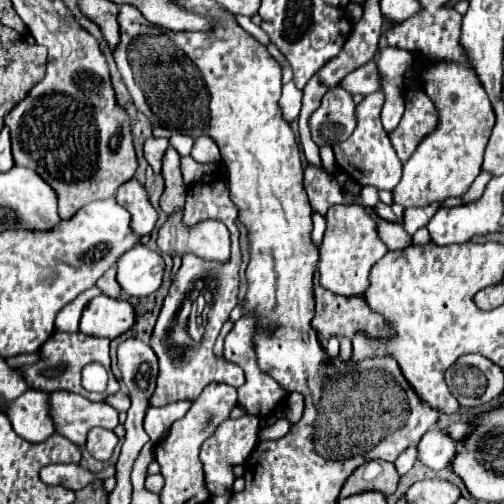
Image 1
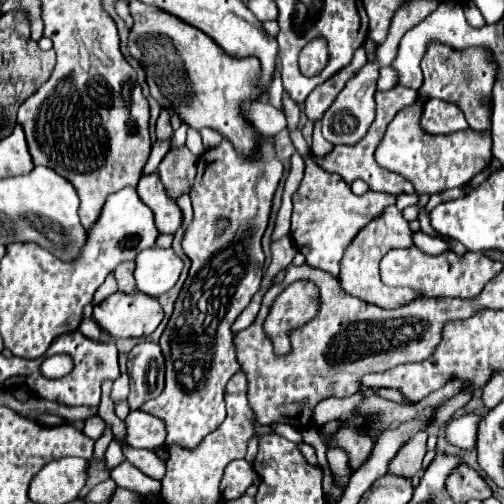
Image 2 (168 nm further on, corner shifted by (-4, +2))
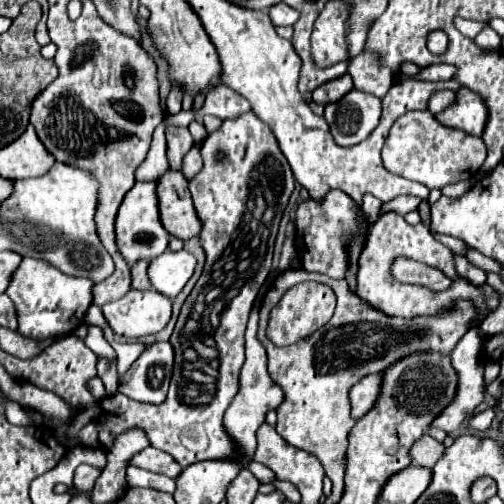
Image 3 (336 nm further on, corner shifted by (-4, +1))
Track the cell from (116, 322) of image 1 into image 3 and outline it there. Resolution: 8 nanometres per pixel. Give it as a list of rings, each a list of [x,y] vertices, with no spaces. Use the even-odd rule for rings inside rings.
[[[130,289],[122,299],[106,303],[102,311],[116,335],[138,339],[154,335],[166,327],[172,317],[172,299],[154,289]]]

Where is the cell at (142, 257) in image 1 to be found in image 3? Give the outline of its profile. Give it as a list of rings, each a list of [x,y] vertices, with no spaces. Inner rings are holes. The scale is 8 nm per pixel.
[[[184,249],[178,253],[166,251],[150,261],[148,277],[156,291],[174,299],[184,289],[188,279],[194,275],[194,269],[196,269],[196,257],[192,253]]]

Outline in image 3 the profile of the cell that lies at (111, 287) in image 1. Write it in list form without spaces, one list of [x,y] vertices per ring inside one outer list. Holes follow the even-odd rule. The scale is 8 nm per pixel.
[[[138,261],[132,265],[132,289],[150,289],[148,279],[148,263],[150,261]]]

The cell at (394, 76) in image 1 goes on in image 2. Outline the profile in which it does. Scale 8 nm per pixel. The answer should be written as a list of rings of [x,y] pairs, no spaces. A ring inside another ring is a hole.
[[[412,104],[410,108],[402,108],[400,114],[388,124],[388,130],[376,148],[376,162],[392,172],[398,172],[406,180],[414,184],[416,194],[440,194],[450,188],[462,188],[468,184],[478,172],[482,172],[492,160],[492,135],[486,132],[474,132],[472,128],[446,134],[446,136],[430,136],[420,130],[420,104]]]

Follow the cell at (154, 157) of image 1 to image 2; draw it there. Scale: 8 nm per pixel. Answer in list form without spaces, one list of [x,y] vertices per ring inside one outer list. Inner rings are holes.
[[[162,110],[160,118],[156,122],[156,142],[158,140],[170,140],[174,134],[172,126],[170,126],[170,110]]]

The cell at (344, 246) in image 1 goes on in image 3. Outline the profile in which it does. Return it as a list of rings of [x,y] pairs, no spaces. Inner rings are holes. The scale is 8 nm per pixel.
[[[394,211],[384,213],[370,227],[370,233],[368,233],[368,239],[366,239],[366,247],[364,247],[362,255],[360,255],[356,293],[358,293],[358,297],[368,301],[370,305],[382,309],[386,315],[404,317],[404,319],[420,317],[420,315],[438,315],[438,313],[450,311],[450,309],[454,309],[454,303],[458,299],[472,301],[472,305],[474,305],[474,309],[478,313],[478,317],[470,323],[470,327],[478,327],[490,313],[482,291],[456,273],[452,251],[446,249],[440,241],[436,241],[426,225],[410,225],[410,223],[404,221],[402,215],[398,215]],[[396,257],[408,257],[408,259],[414,259],[414,261],[420,261],[420,263],[428,263],[430,267],[440,269],[442,273],[446,273],[452,279],[450,289],[442,291],[442,293],[432,293],[432,291],[428,291],[424,287],[404,285],[404,283],[396,281],[392,277],[392,263],[394,263]]]

